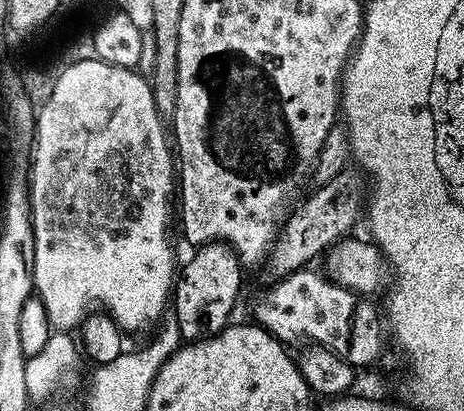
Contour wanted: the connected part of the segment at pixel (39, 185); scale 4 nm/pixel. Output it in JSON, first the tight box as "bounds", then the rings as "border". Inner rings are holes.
{"bounds":[28,57,176,333],"border":[[[97,57],[63,66],[51,97],[36,115],[36,142],[32,147],[34,164],[28,170],[30,220],[34,234],[34,291],[44,305],[51,328],[62,333],[73,332],[73,327],[75,330],[83,319],[99,309],[108,313],[123,332],[153,328],[163,318],[162,310],[165,307],[167,310],[172,299],[176,263],[174,267],[174,247],[170,244],[170,194],[176,191],[176,155],[168,138],[167,124],[157,113],[151,84],[145,78],[142,80],[138,73],[128,67],[108,65]]]}

